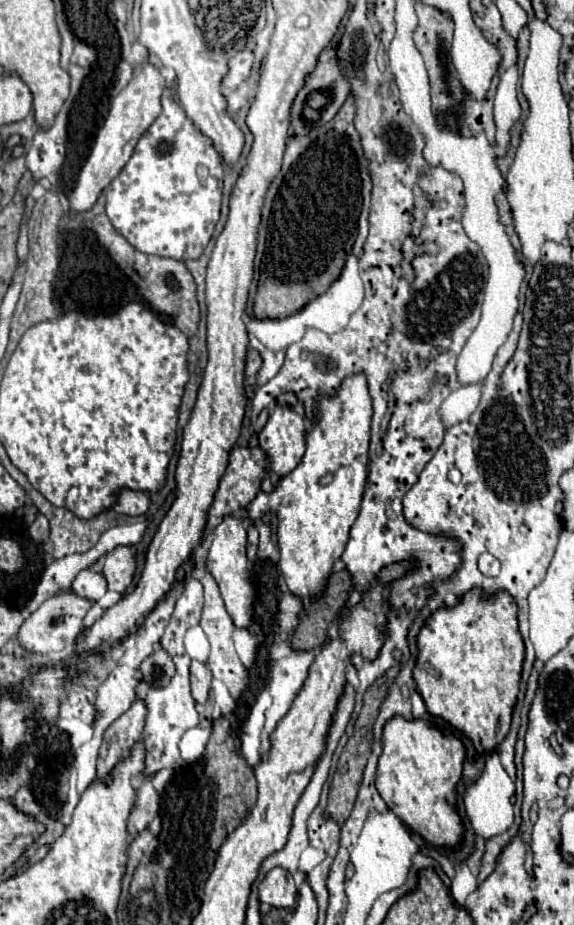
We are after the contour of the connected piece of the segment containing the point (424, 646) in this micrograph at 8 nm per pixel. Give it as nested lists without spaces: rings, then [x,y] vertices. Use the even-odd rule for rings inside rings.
[[[473,588],[459,598],[457,606],[439,608],[427,618],[425,626],[417,634],[417,662],[413,668],[413,678],[419,694],[425,694],[423,698],[427,710],[461,730],[467,738],[471,738],[477,752],[485,754],[485,750],[497,750],[499,742],[509,732],[511,712],[519,694],[523,656],[525,646],[517,628],[517,606],[511,594],[501,590],[485,598],[481,588]]]

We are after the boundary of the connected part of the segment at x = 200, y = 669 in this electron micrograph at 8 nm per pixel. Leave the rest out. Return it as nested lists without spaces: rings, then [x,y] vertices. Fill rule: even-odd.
[[[193,660],[191,662],[191,692],[195,702],[205,704],[209,688],[211,688],[211,670],[205,664]]]

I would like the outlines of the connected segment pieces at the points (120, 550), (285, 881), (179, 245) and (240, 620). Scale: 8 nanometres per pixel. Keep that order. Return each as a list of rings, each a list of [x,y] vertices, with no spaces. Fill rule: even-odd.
[[[117,546],[109,554],[105,554],[103,576],[107,580],[109,590],[125,594],[127,586],[133,582],[133,572],[135,572],[135,560],[131,548]]]
[[[273,868],[259,884],[259,902],[275,908],[293,908],[297,902],[297,886],[283,868]]]
[[[165,96],[163,110],[149,126],[149,130],[139,138],[131,160],[113,178],[113,182],[103,190],[107,196],[107,216],[111,224],[141,252],[155,256],[169,256],[175,260],[199,258],[209,244],[221,210],[221,190],[223,190],[223,166],[213,142],[205,138],[201,130],[187,118],[183,108]]]
[[[225,516],[221,524],[213,532],[213,540],[207,554],[207,570],[217,580],[221,596],[225,600],[227,612],[231,614],[235,626],[249,630],[251,634],[259,630],[259,626],[253,622],[253,600],[255,600],[255,588],[249,578],[249,560],[245,554],[247,546],[247,530],[235,516]]]

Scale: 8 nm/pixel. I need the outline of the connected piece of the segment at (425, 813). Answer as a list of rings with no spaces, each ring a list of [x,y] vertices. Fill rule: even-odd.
[[[393,716],[383,726],[383,752],[377,764],[375,784],[389,806],[413,832],[437,846],[455,848],[463,836],[461,816],[455,808],[455,786],[465,760],[463,742],[449,730],[449,736],[431,726],[429,720],[405,720]]]

